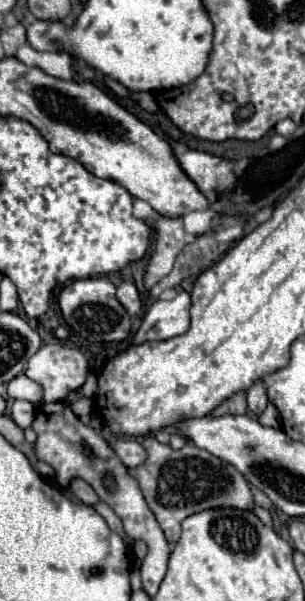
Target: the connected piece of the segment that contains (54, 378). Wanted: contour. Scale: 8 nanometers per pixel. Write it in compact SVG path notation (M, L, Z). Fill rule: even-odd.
M48 343L48 345L42 345L42 347L30 357L24 373L42 387L44 393L42 393L40 403L54 403L54 401L66 399L72 391L80 389L80 387L84 385L84 381L86 381L88 371L90 371L88 359L86 359L78 349L66 347L66 345L62 345L62 343Z

